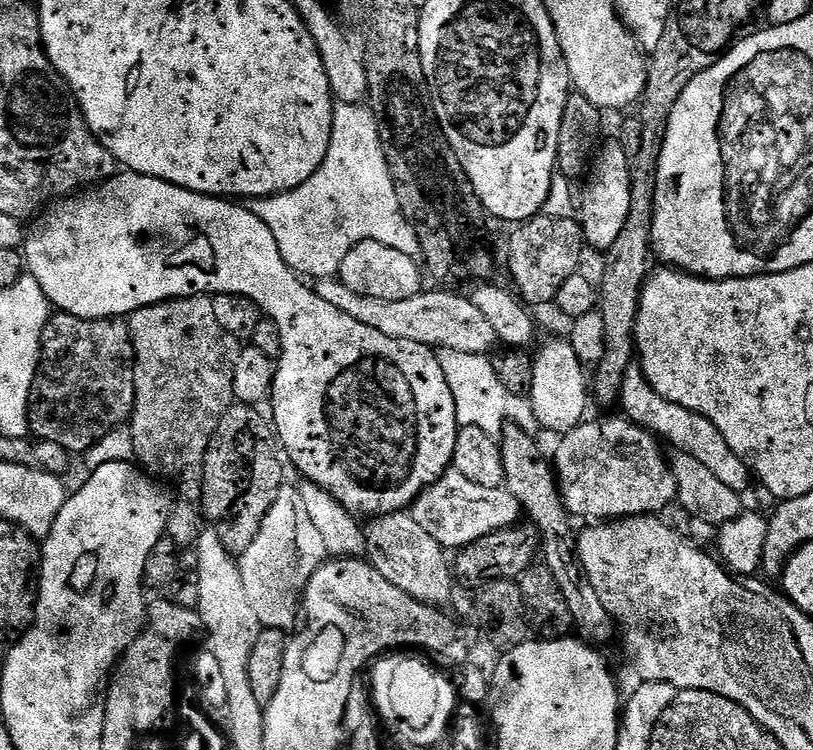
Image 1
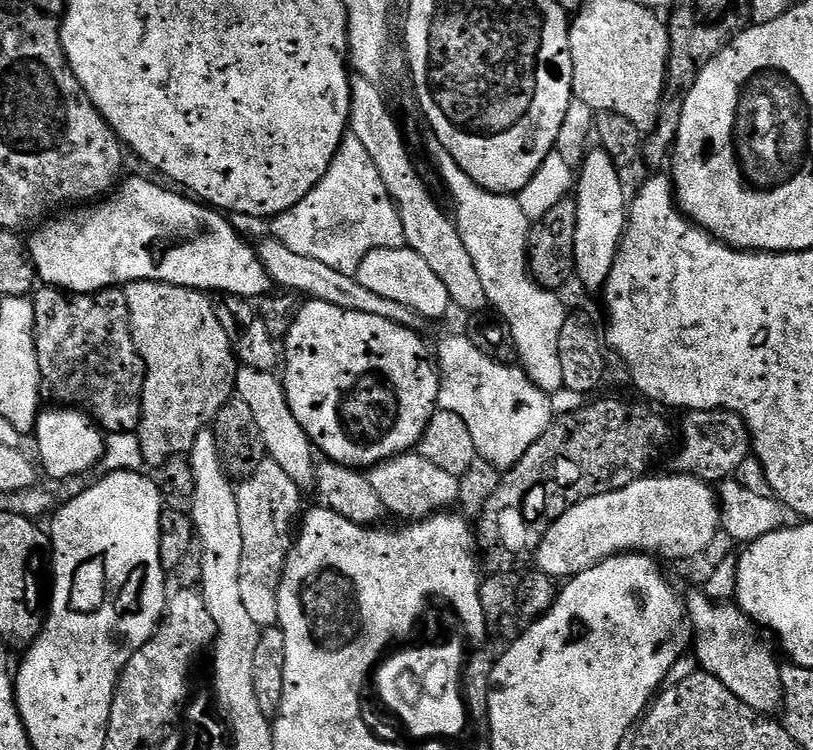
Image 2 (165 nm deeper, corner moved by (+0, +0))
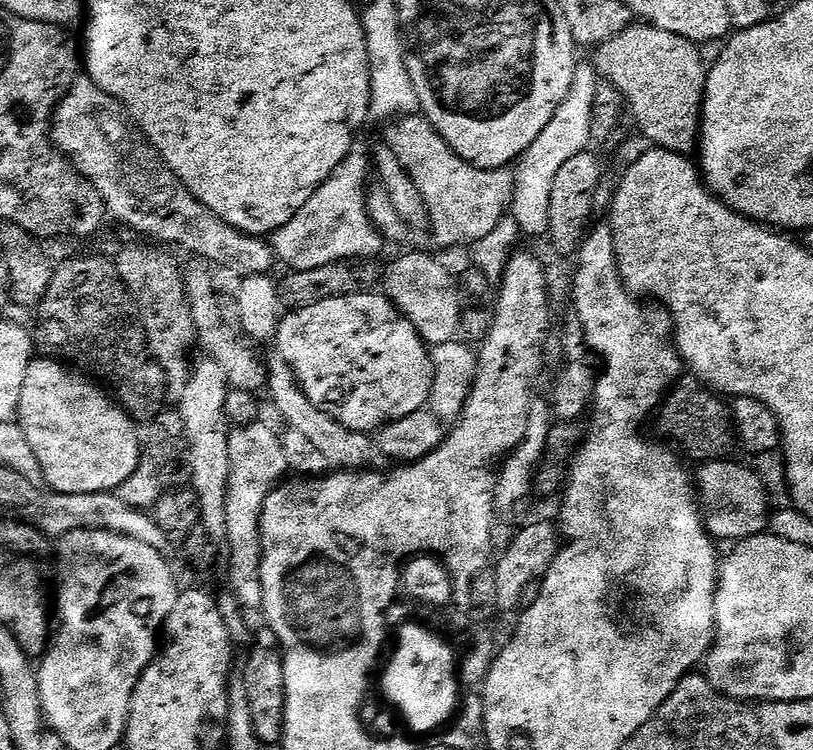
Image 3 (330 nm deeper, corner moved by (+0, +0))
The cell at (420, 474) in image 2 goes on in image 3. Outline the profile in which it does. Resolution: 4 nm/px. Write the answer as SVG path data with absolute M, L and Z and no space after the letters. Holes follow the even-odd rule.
M285 364L277 365L269 371L266 386L268 391L270 390L279 414L286 418L288 426L293 431L305 435L325 455L329 465L353 471L378 470L385 465L383 463L386 462L386 457L378 450L375 441L367 433L352 431L348 427L342 426L336 419L330 418L320 407L314 406L301 388L292 369Z

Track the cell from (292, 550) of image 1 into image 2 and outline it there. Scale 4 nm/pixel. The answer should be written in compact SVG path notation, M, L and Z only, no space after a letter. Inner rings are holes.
M267 458L252 476L243 479L236 488L238 522L242 522L242 602L261 630L273 627L280 619L278 590L288 552L294 543L294 525L302 512L300 496L302 490L289 478L286 470L282 470L278 462Z

